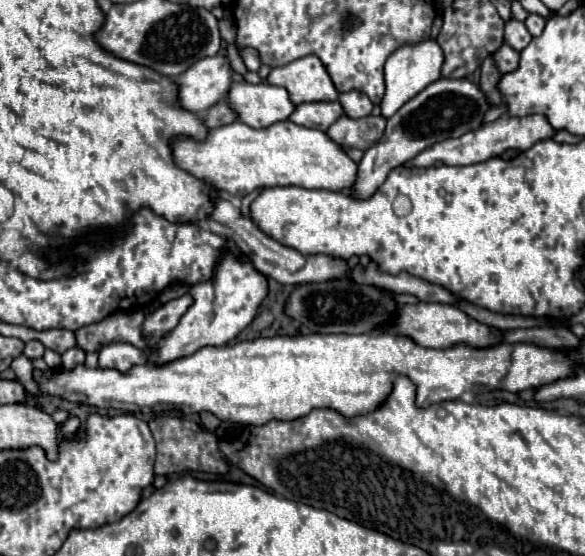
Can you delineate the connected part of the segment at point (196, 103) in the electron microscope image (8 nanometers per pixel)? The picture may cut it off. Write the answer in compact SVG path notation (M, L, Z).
M211 56L195 62L175 78L179 106L191 114L203 114L209 106L223 100L231 84L231 62L227 56Z

